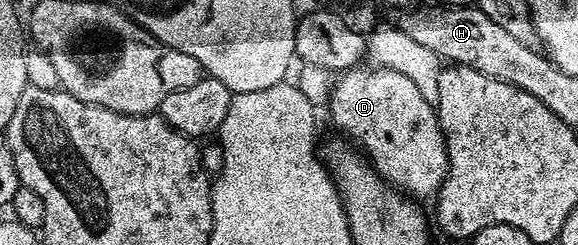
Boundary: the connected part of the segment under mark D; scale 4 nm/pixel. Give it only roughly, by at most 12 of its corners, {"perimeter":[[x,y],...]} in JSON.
{"perimeter":[[348,69],[327,105],[386,184],[421,202],[449,169],[407,74]]}

